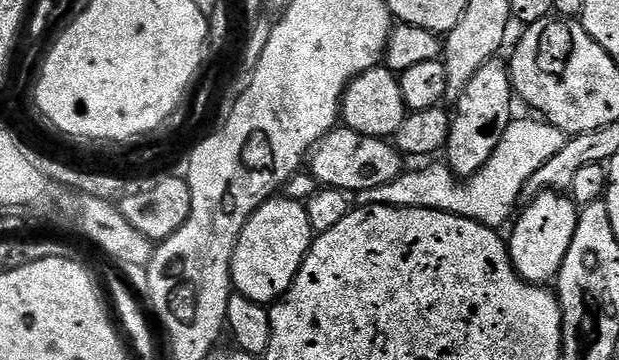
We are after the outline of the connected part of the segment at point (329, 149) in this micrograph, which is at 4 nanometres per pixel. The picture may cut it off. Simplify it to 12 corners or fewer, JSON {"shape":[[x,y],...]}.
{"shape":[[340,125],[311,151],[320,187],[360,194],[397,180],[390,141]]}

